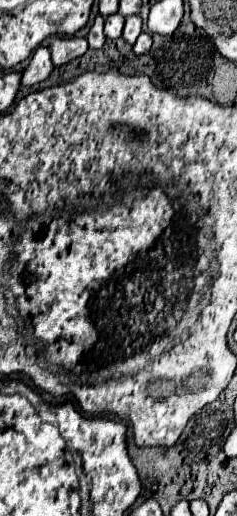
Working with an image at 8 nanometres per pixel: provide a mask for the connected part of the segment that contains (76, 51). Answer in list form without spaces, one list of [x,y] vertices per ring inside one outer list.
[[[67,36],[67,38],[53,38],[49,44],[51,50],[51,58],[55,66],[61,66],[73,58],[79,58],[87,52],[87,40],[85,38],[75,38],[75,36]]]

